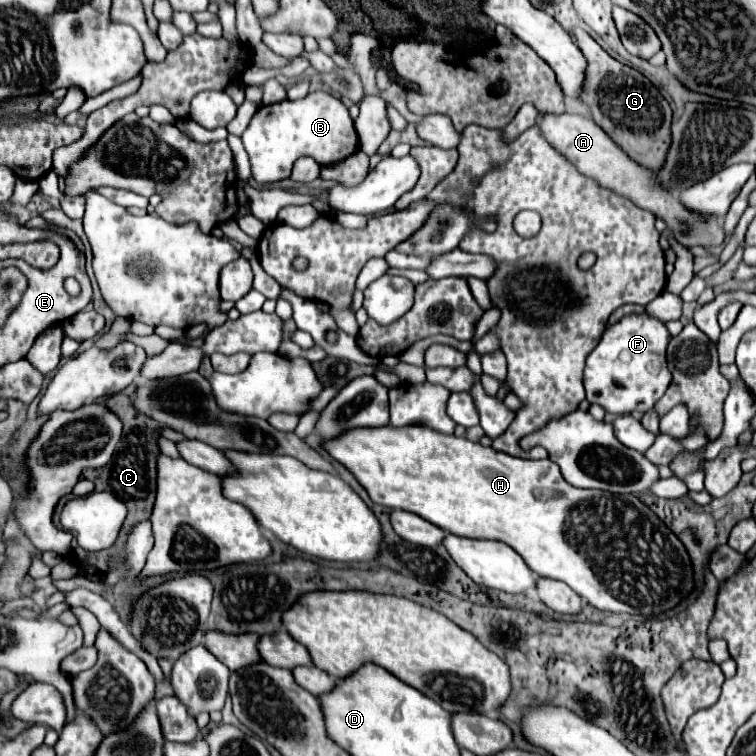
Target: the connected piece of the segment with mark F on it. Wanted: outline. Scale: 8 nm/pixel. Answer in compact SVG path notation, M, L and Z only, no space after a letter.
M626 315L616 325L608 327L596 345L596 349L586 357L584 367L584 389L590 403L598 403L604 411L622 415L640 411L650 411L656 401L666 393L670 385L670 371L666 367L666 345L670 333L666 325L658 319L644 315Z

